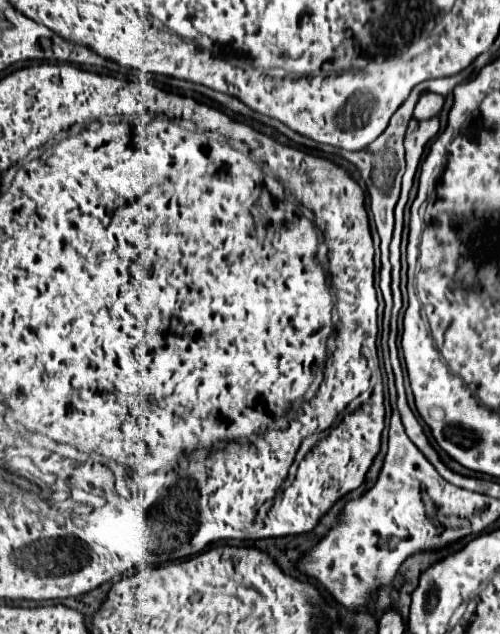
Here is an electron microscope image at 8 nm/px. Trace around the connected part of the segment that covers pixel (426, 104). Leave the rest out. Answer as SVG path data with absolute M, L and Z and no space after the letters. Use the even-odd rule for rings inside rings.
M423 93L415 105L413 117L415 119L429 119L435 117L443 107L443 97L437 93Z

